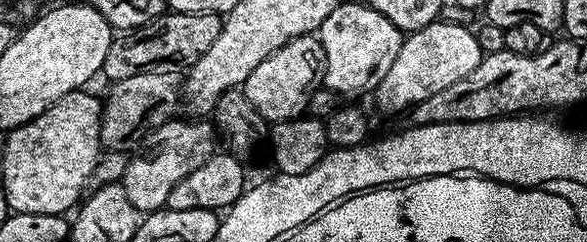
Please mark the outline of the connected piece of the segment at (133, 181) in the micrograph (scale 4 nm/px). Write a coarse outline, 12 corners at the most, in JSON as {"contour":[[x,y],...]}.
{"contour":[[172,119],[127,163],[141,214],[217,153],[207,120]]}

